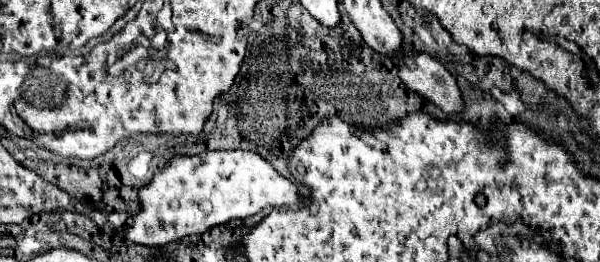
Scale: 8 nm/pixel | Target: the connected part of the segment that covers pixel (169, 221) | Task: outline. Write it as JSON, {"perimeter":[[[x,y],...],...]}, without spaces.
{"perimeter":[[[249,150],[203,152],[197,156],[175,154],[149,184],[139,188],[141,210],[133,216],[125,235],[135,244],[165,246],[211,226],[257,214],[263,208],[291,206],[299,200],[297,186],[279,176],[269,162]]]}

